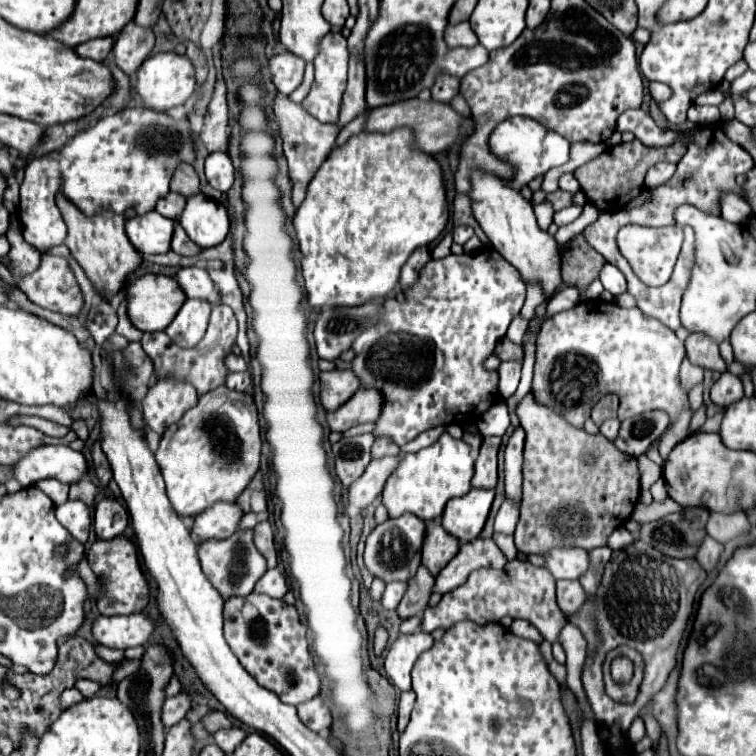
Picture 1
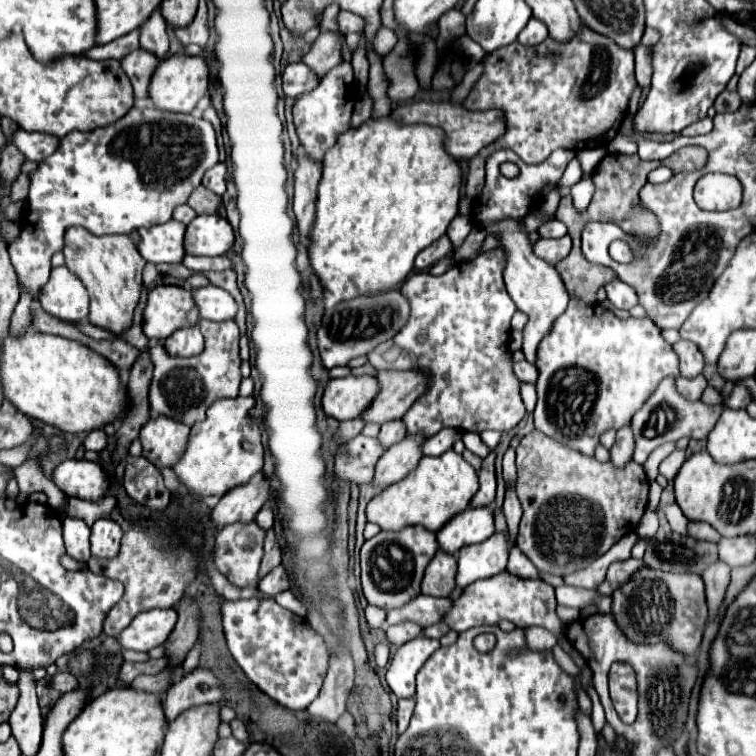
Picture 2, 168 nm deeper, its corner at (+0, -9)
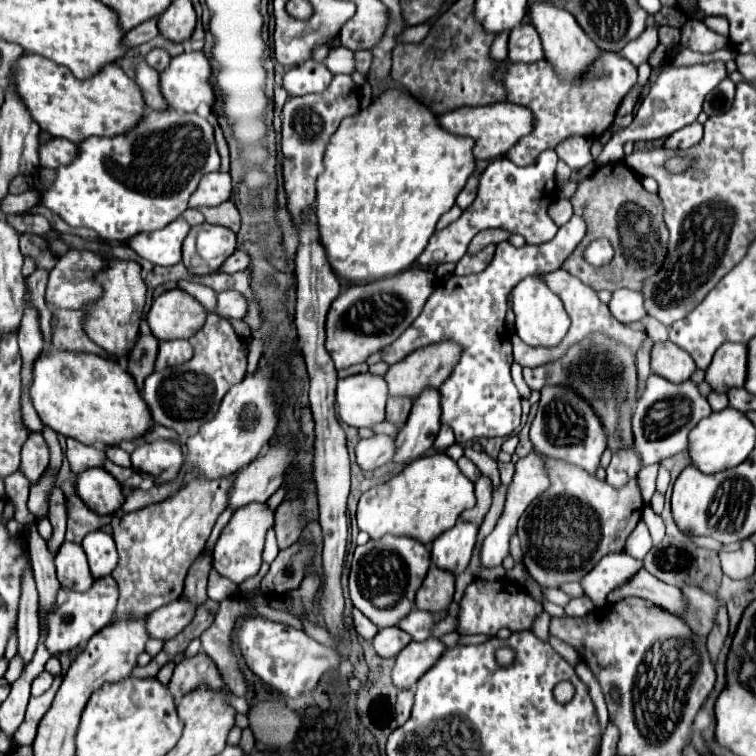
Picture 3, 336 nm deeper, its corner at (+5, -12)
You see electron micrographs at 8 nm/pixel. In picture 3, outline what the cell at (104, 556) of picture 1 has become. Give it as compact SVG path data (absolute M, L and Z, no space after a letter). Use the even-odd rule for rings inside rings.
M200 474L178 494L122 516L120 526L112 532L120 556L120 562L112 572L112 578L120 588L120 602L114 620L142 618L182 596L186 572L204 550L216 518L228 506L232 486L234 476L208 480Z

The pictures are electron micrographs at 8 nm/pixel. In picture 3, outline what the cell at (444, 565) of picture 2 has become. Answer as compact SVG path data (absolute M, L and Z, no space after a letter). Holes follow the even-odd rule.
M430 566L420 590L416 592L416 608L426 612L442 612L454 596L454 574Z

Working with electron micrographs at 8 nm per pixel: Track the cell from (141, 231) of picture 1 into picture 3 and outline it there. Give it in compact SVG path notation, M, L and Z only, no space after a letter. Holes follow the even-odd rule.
M182 218L170 222L162 230L142 232L130 238L130 248L134 248L142 258L158 266L174 266L182 260L182 242L190 232L190 224Z

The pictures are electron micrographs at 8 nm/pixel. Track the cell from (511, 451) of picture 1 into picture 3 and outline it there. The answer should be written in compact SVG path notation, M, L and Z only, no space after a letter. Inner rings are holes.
M530 276L522 282L518 282L512 294L515 332L522 339L522 342L533 347L548 348L560 344L570 328L570 318L562 306L562 300L554 292L550 292L550 288L536 276Z

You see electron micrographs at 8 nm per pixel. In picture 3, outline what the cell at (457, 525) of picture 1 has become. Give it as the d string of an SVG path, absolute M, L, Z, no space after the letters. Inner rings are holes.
M456 522L454 528L440 534L432 542L432 562L442 570L450 570L452 574L464 572L468 568L472 548L476 544L476 534L476 524Z

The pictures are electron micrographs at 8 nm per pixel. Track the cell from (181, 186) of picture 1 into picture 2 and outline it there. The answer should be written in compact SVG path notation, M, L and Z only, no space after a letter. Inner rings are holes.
M199 185L199 189L195 189L191 193L189 201L187 201L187 205L199 215L201 213L215 213L219 203L221 203L221 197L211 193L211 191L207 191L207 187L203 187L203 185Z

